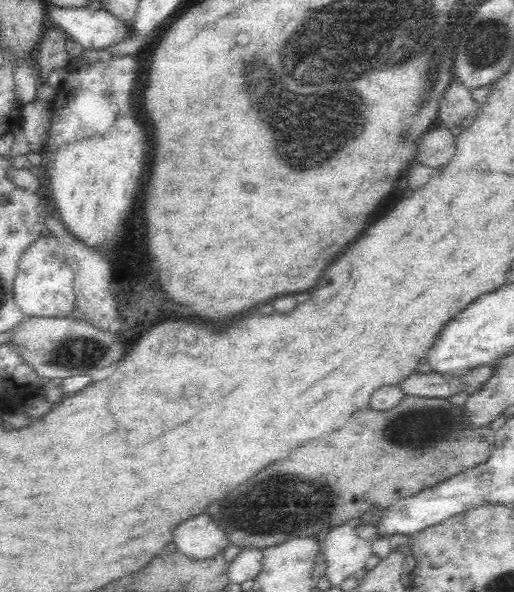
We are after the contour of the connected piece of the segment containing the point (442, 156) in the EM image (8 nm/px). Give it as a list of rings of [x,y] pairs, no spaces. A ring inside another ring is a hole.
[[[435,125],[419,140],[415,160],[428,166],[448,164],[454,156],[455,136],[449,128]]]

